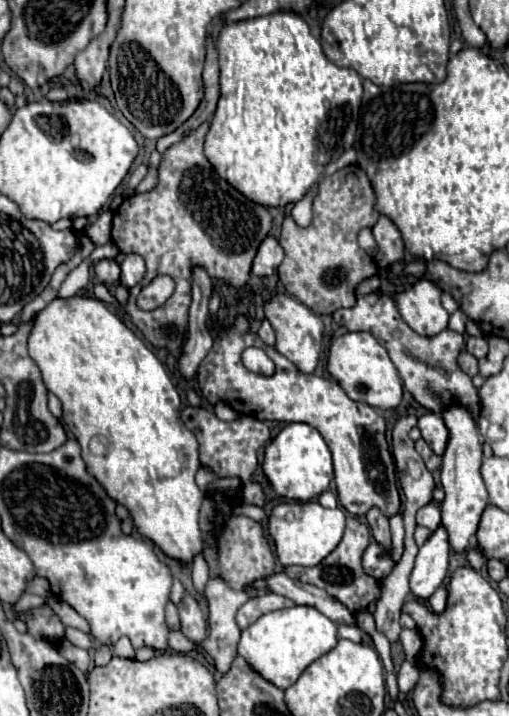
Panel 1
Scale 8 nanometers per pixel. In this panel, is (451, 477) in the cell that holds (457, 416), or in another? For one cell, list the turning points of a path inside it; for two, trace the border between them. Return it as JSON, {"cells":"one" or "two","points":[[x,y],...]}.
{"cells":"one","points":[[452,446]]}

